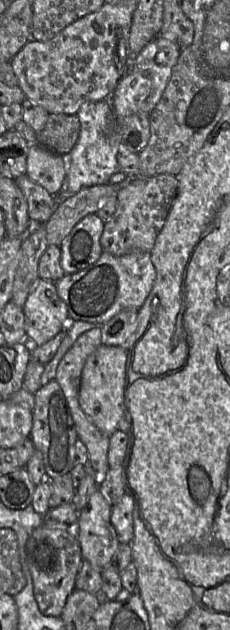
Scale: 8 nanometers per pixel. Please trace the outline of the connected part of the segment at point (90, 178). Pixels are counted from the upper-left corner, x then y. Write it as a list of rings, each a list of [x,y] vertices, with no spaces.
[[[109,99],[85,102],[76,115],[80,121],[80,134],[70,153],[62,155],[67,177],[65,190],[60,199],[76,195],[84,188],[108,184],[112,175],[119,172],[117,161],[120,149],[119,132],[116,128],[114,130],[114,113],[109,105]]]

